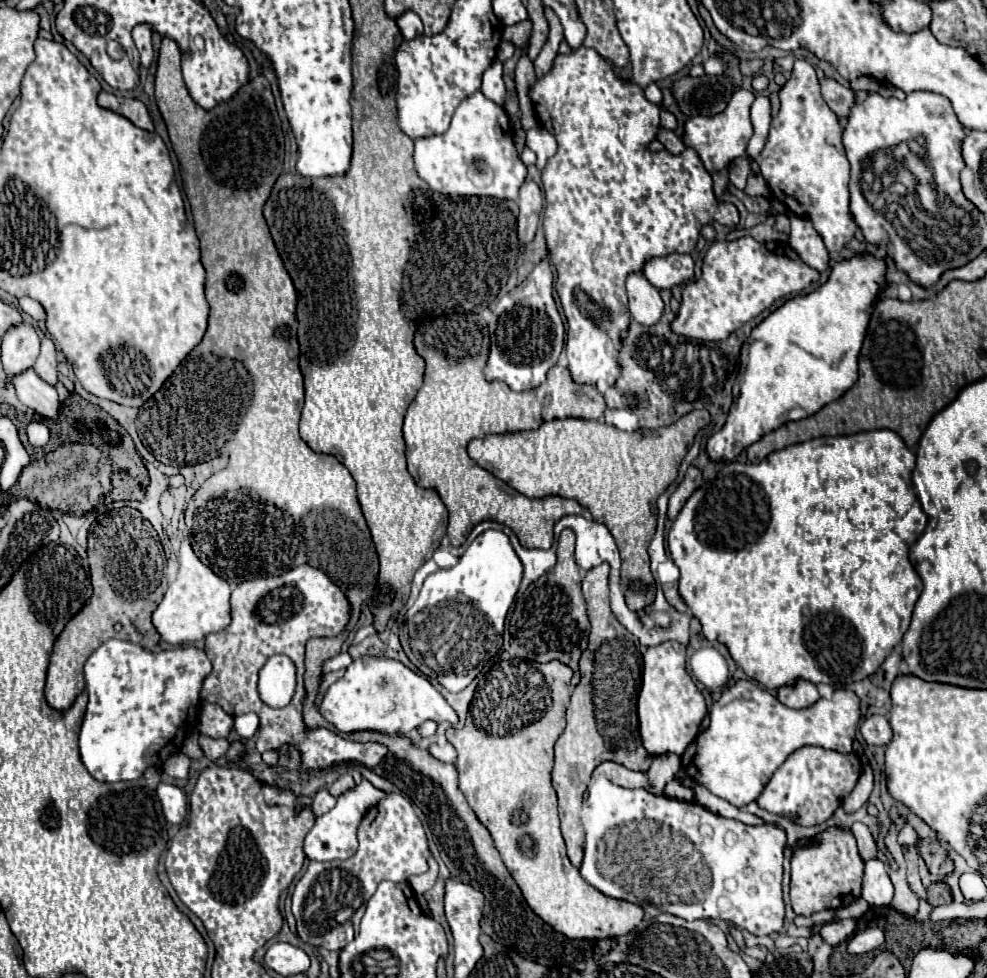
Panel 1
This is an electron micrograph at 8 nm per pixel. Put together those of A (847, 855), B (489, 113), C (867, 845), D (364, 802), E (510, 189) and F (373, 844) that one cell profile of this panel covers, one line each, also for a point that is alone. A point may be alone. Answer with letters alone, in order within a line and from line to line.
A
B E
C
D
F

